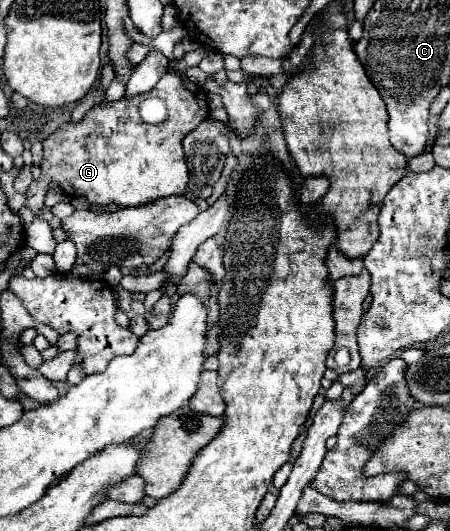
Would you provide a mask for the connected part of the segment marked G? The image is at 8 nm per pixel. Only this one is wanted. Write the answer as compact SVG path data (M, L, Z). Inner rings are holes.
M177 74L163 76L157 82L157 88L147 94L131 100L123 98L109 106L95 106L81 122L67 122L59 126L43 142L45 154L41 160L41 178L31 182L25 204L33 212L39 212L43 208L49 182L57 182L71 198L87 198L89 204L99 206L117 204L119 208L143 206L159 198L185 194L189 169L182 140L187 132L197 128L197 124L207 118L207 114L207 94L203 88L195 94L189 86L189 78ZM149 96L159 96L167 104L167 118L155 126L143 122L139 116L139 104Z

